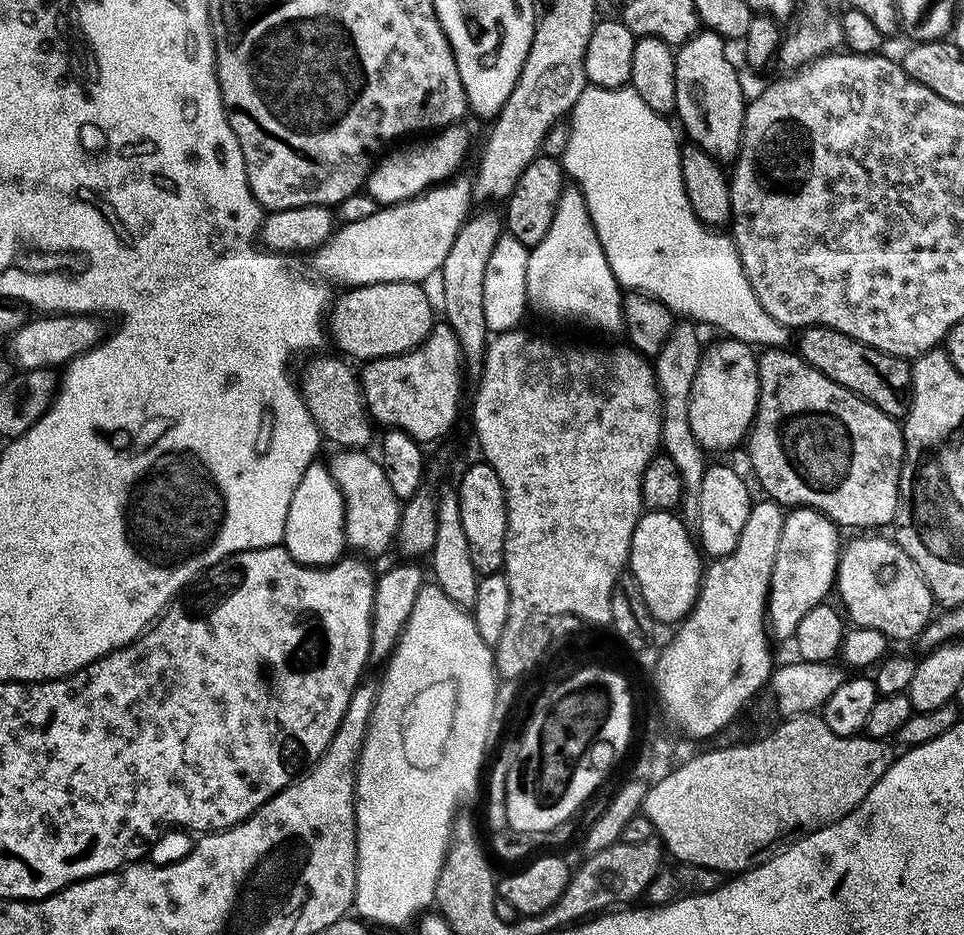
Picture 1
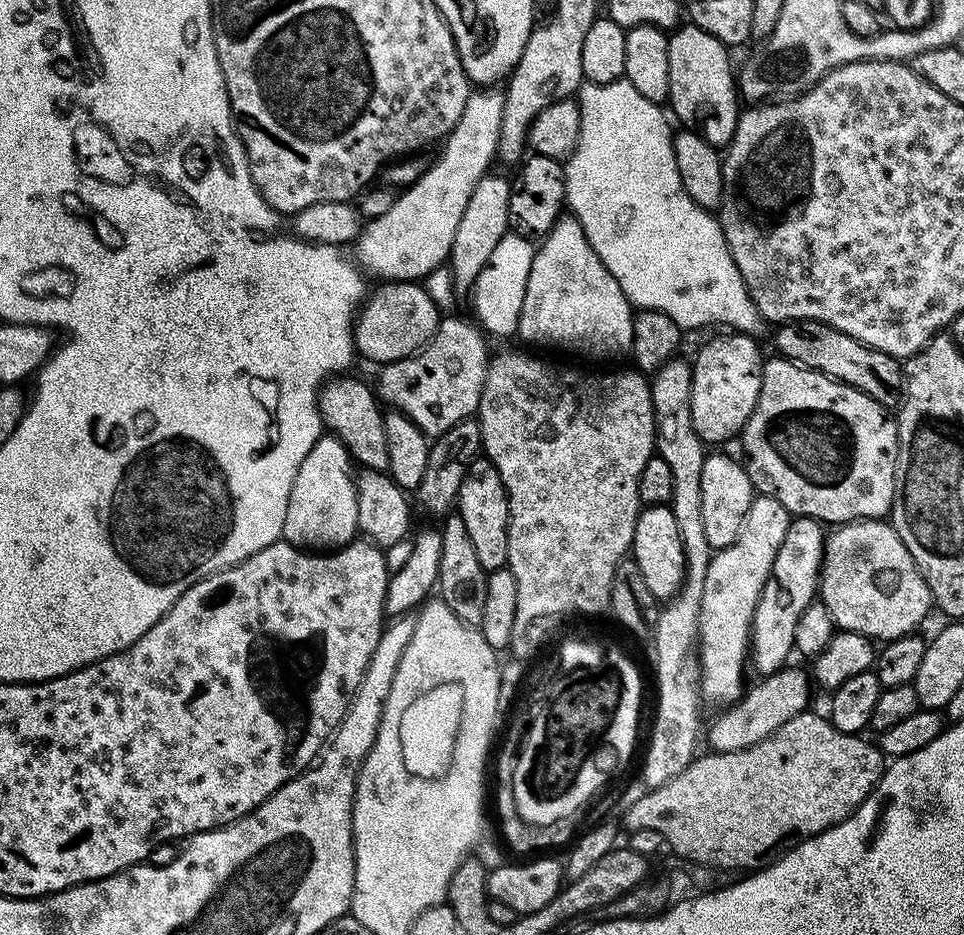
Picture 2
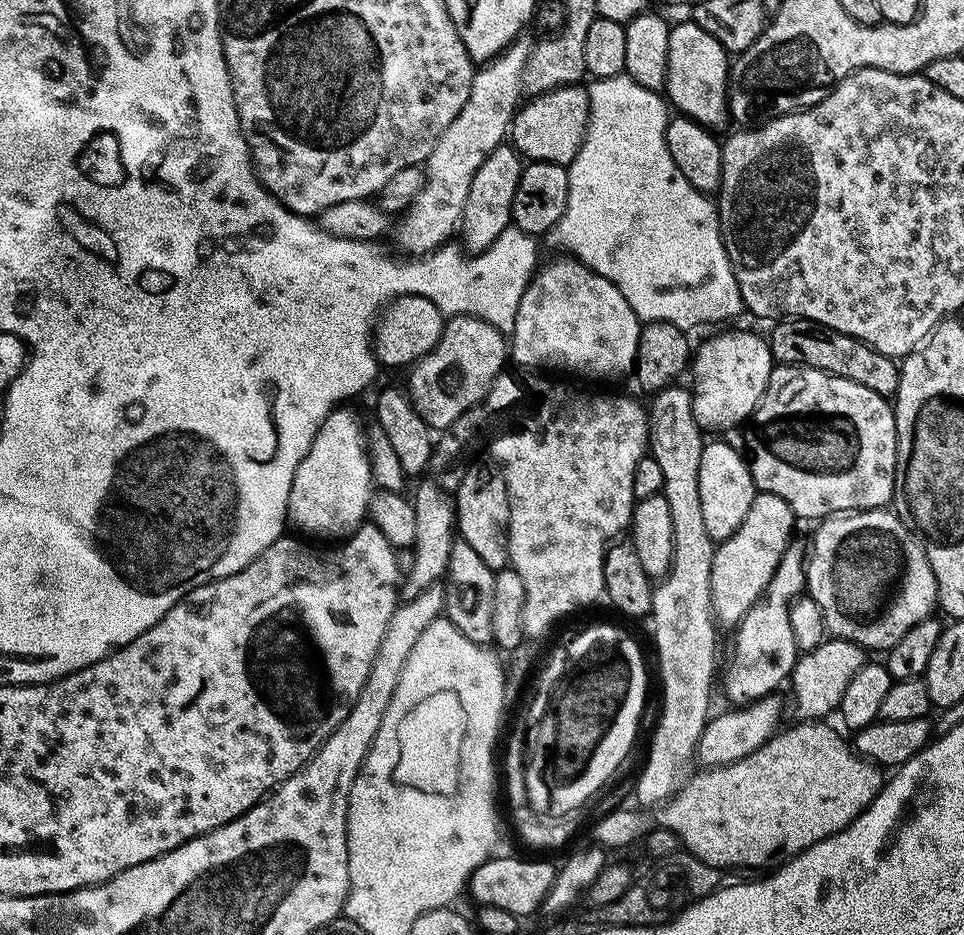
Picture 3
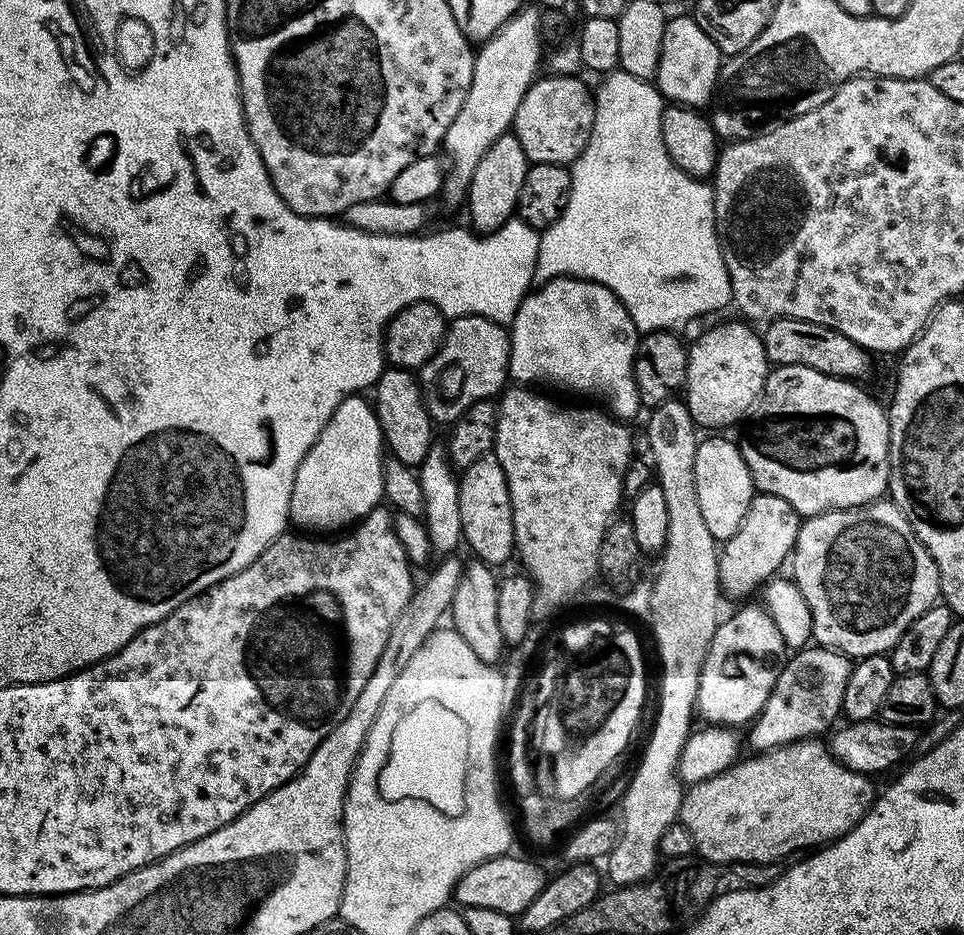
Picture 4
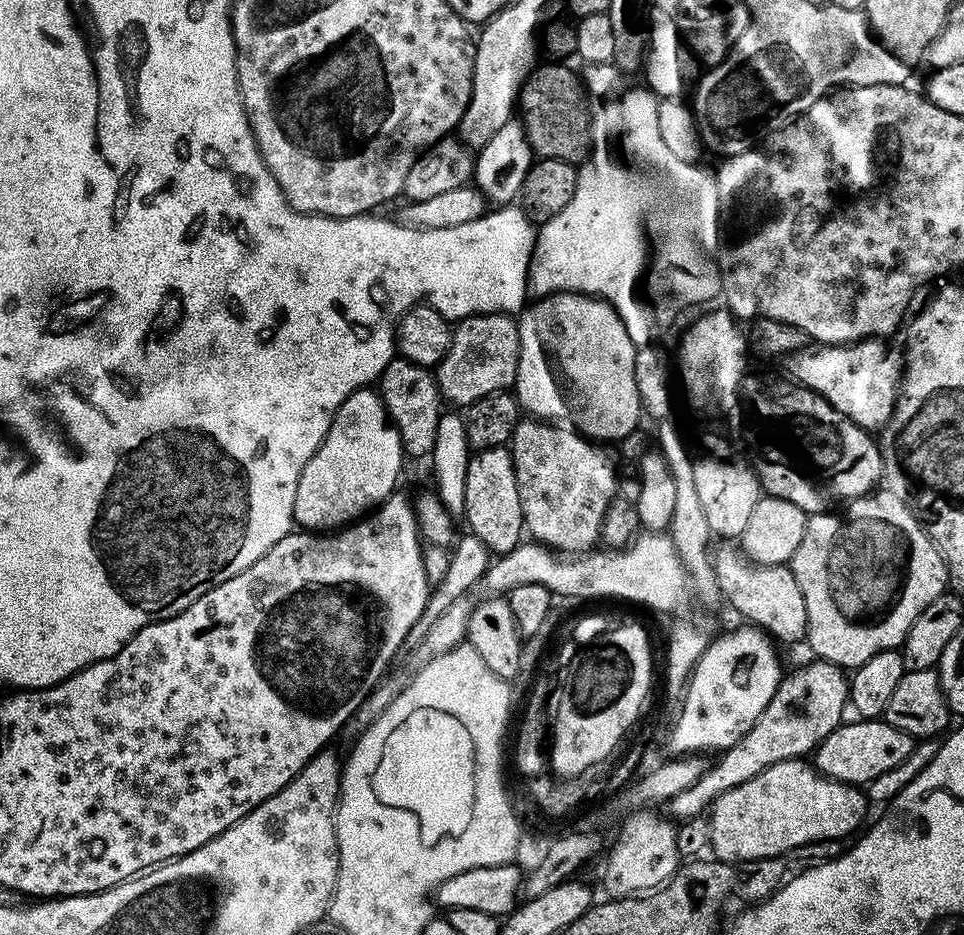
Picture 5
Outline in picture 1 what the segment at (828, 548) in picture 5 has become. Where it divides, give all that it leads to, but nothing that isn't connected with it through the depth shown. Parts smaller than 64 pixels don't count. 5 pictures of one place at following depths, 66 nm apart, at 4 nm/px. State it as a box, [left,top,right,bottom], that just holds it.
[834,534,934,642]

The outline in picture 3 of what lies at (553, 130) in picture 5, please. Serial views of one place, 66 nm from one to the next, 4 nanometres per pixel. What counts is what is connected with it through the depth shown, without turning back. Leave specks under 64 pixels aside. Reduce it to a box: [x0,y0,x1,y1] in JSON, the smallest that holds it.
[510,85,589,166]

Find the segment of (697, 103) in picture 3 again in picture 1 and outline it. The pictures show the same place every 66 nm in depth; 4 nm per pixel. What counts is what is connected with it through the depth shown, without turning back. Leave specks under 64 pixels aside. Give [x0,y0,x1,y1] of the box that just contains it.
[674,30,746,162]

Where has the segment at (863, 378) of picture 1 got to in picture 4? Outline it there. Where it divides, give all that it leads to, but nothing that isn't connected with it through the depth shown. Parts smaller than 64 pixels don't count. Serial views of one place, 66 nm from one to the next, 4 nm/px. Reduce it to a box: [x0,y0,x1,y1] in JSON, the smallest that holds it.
[762,320,873,382]

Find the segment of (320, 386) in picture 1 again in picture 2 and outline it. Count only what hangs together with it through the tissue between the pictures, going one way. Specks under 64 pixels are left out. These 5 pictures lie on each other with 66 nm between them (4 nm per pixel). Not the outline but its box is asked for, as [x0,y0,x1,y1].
[317,376,389,473]

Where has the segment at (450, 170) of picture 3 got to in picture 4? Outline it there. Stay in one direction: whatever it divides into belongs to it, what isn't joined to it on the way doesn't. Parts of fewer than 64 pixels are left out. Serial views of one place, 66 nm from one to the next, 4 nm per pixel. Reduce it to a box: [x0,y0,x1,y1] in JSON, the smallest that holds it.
[442,6,542,204]

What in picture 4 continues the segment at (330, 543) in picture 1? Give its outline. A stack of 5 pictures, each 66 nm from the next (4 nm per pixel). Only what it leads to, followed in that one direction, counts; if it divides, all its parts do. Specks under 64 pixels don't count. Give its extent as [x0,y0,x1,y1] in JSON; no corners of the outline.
[288,394,386,534]

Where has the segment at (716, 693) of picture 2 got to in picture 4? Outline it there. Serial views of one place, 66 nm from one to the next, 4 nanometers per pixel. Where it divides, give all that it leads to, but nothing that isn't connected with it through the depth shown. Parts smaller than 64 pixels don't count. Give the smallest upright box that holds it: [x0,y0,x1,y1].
[720,494,802,596]

